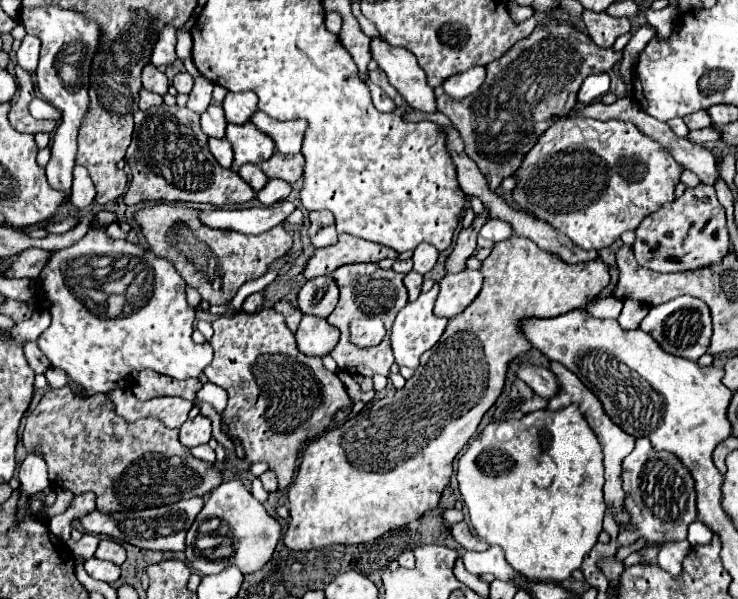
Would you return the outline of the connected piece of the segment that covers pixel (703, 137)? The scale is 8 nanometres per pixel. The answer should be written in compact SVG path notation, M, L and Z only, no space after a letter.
M708 126L708 128L700 128L700 130L690 130L686 138L688 138L690 142L694 142L694 144L706 144L706 142L718 140L716 130L714 130L712 126Z

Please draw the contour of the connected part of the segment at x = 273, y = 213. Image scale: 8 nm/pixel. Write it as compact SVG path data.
M290 200L280 202L272 208L204 208L198 218L208 228L228 228L242 234L262 234L272 226L282 224L294 208L296 206Z

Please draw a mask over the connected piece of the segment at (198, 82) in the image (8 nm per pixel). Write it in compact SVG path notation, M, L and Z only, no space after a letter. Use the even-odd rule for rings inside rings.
M203 76L194 79L192 91L189 94L187 107L202 114L206 111L212 100L214 85Z

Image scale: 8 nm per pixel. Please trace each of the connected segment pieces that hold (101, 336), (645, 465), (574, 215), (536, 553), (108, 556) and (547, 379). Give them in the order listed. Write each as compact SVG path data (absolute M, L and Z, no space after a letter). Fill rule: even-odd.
M104 228L90 230L80 242L68 248L52 250L46 266L42 268L42 290L52 324L38 338L38 346L50 358L52 366L66 372L70 378L68 386L76 396L80 396L80 390L84 390L84 396L88 398L100 392L106 394L112 388L132 388L138 372L144 368L184 380L200 376L202 370L212 362L212 346L208 342L196 344L192 340L194 310L186 302L186 282L178 276L172 264L154 256L152 252L146 254L146 250L138 244L128 240L112 240ZM100 254L152 256L152 270L156 274L154 292L140 312L132 312L132 316L124 316L120 320L100 320L100 316L92 316L84 304L74 302L74 294L66 288L66 278L62 272L66 260Z
M638 438L634 452L624 460L622 480L624 480L624 492L626 492L626 508L628 508L630 516L632 516L632 528L620 530L618 544L620 546L630 546L640 536L644 536L646 538L646 546L642 548L644 560L656 560L656 552L658 552L660 544L664 544L668 540L684 540L688 526L698 516L698 512L696 512L694 478L692 478L690 470L680 462L680 458L676 458L672 452L658 452L658 450L654 450L650 446L648 438Z
M572 116L558 120L524 156L524 164L516 172L518 186L514 190L516 204L528 214L552 224L556 230L570 236L570 240L584 250L600 250L610 246L626 230L636 230L636 224L666 202L672 202L674 188L680 182L684 166L676 164L672 154L656 140L642 134L634 124L622 120L594 120Z
M570 404L558 412L536 410L524 414L520 420L488 424L462 454L458 462L458 482L462 500L468 506L470 520L480 540L500 546L508 564L526 578L570 578L570 574L580 568L584 556L596 544L602 530L606 512L602 496L602 448L580 414L578 404Z
M104 538L104 540L100 540L98 550L96 550L94 556L96 556L96 558L110 560L110 562L122 566L124 560L126 560L126 550L124 550L118 542L114 542L114 540L110 540L110 538Z
M520 364L518 366L518 378L522 378L524 382L528 382L528 386L538 394L538 396L544 396L544 398L552 398L556 392L558 392L558 380L556 376L544 368L544 366L538 366L538 364Z

